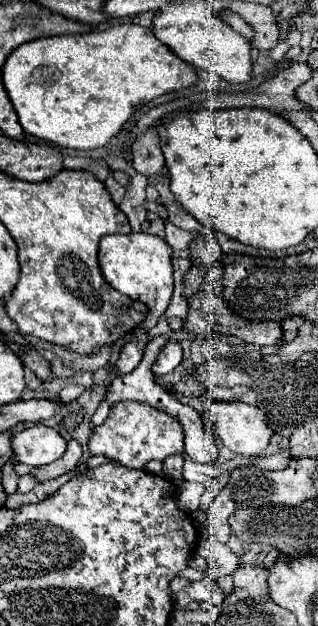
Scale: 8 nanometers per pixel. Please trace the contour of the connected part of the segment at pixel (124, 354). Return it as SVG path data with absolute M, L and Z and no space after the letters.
M134 340L134 342L126 344L126 346L122 346L120 358L116 360L114 370L116 370L120 376L122 376L122 374L130 374L130 372L138 366L138 362L142 360L142 356L144 356L144 346L146 346L144 340Z

